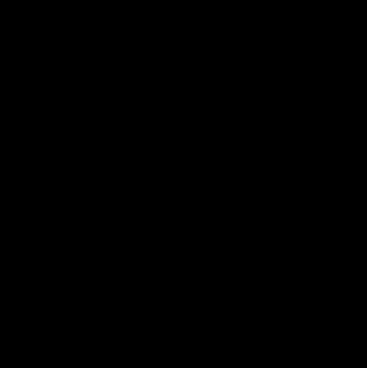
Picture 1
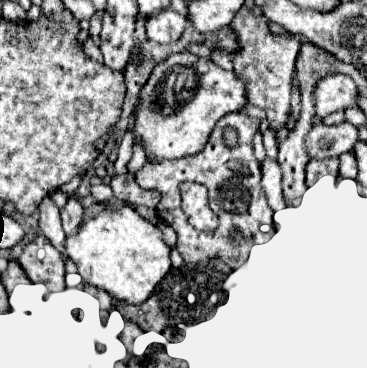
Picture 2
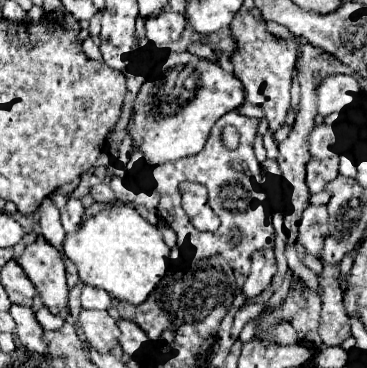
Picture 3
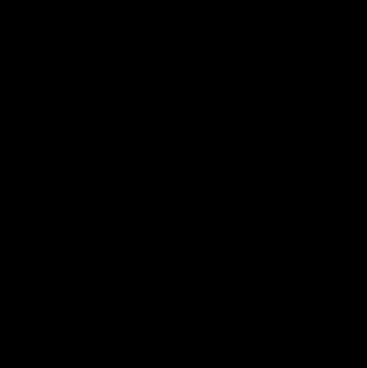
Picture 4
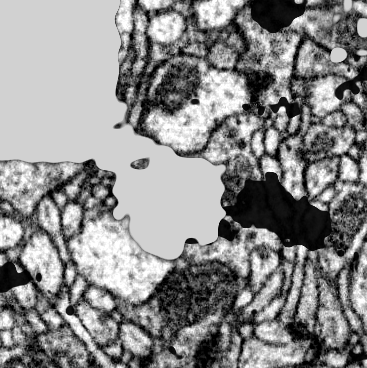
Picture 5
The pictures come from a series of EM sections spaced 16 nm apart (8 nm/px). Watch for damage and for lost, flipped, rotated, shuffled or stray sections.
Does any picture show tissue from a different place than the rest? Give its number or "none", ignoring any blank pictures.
none

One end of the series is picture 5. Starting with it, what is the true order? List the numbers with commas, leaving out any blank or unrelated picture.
5, 2, 3

